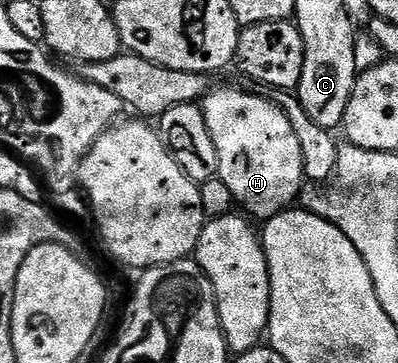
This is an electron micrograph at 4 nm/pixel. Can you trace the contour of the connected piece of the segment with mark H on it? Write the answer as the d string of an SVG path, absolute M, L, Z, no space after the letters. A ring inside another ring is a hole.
M220 87L206 94L203 108L207 119L207 131L211 131L211 139L215 139L217 171L223 183L227 183L234 202L240 207L242 205L246 214L254 213L255 216L261 217L260 219L277 216L290 208L300 198L307 178L299 138L283 110L270 101L268 96L256 97L255 94L244 93L241 89Z

